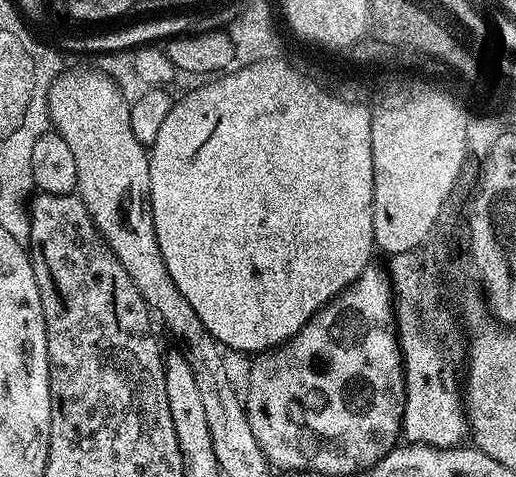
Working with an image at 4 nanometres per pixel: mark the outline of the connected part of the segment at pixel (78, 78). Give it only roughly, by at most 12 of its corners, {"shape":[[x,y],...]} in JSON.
{"shape":[[112,74],[49,89],[97,231],[187,351],[199,313],[179,293],[149,200],[149,151]]}

